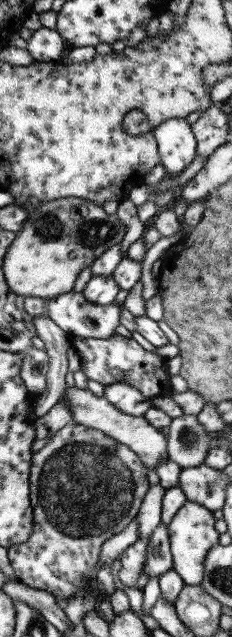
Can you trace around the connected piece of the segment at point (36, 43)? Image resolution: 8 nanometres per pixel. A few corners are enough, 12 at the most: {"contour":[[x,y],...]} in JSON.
{"contour":[[46,27],[25,47],[34,62],[61,60],[64,39]]}

